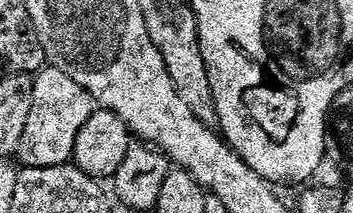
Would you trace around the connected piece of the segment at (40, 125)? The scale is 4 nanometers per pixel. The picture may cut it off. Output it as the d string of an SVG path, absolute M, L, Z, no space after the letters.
M47 67L40 76L35 106L27 122L22 146L21 165L27 168L49 168L69 163L82 128L96 110L96 103L89 92L82 90L72 78L67 78L57 68Z

